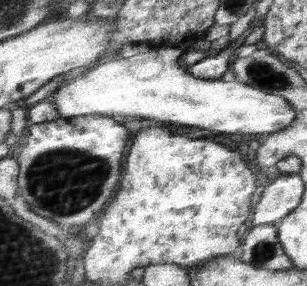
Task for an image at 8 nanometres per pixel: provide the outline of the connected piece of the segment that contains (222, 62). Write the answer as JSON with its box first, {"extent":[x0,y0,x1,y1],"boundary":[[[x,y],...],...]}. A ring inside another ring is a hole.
{"extent":[190,18,264,80],"boundary":[[[264,18],[254,22],[252,26],[245,30],[237,39],[230,42],[229,45],[219,53],[209,53],[209,55],[190,68],[190,72],[197,78],[205,80],[219,80],[225,76],[225,72],[231,66],[231,55],[236,48],[244,44],[245,38],[256,28],[264,25]]]}

